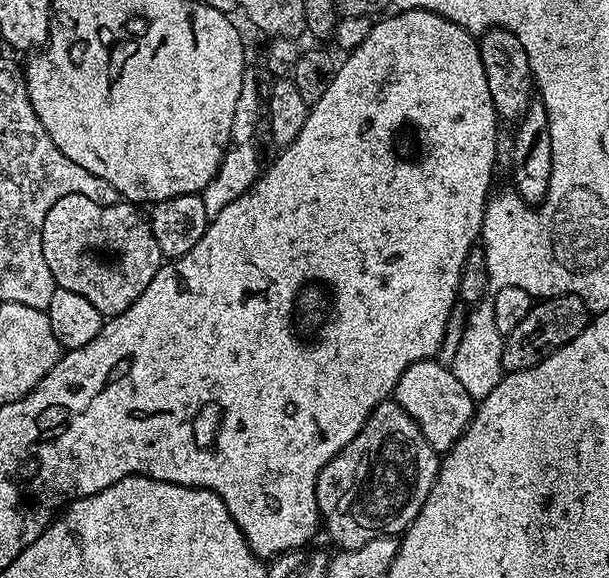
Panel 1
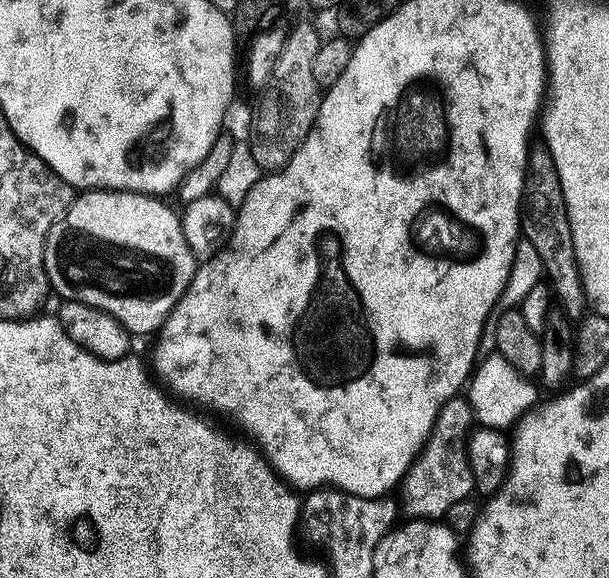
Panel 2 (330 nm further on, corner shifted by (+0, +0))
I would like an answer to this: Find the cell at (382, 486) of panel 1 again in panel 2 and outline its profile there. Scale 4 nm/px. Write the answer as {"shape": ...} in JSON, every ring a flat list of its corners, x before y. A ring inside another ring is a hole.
{"shape":[[449,402,440,409,432,435,428,437,422,451,412,461,408,475,402,480,405,500,402,508,403,511,405,508,409,512,407,514,409,517,443,517,450,510,450,506,454,506,454,502,462,502,473,495,472,471,468,465,464,445,466,433,473,424,473,417,467,407,459,408,456,402]]}

